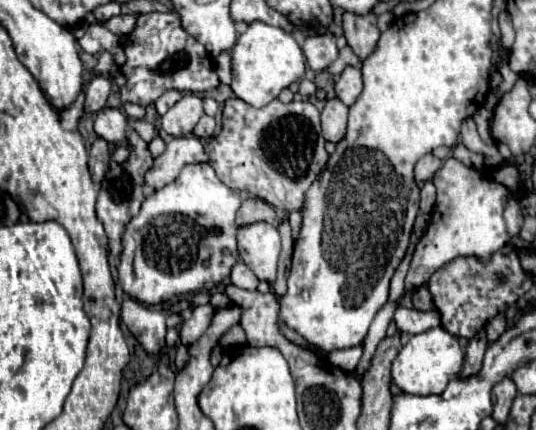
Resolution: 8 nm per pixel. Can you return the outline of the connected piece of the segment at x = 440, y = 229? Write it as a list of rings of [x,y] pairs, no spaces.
[[[448,158],[444,166],[434,174],[436,206],[430,214],[426,234],[416,244],[410,270],[406,276],[406,290],[414,290],[430,280],[430,276],[456,256],[478,256],[490,258],[500,250],[508,236],[506,222],[502,218],[504,202],[518,190],[520,172],[512,164],[504,168],[468,168],[456,158]]]

